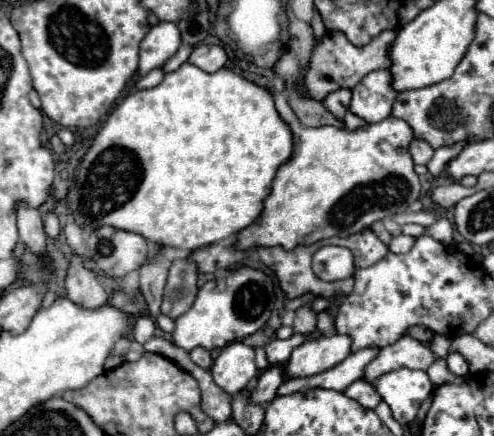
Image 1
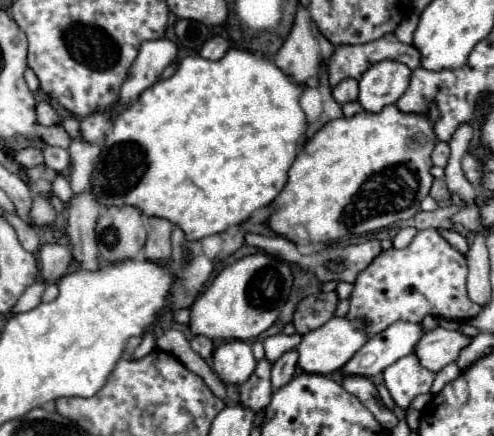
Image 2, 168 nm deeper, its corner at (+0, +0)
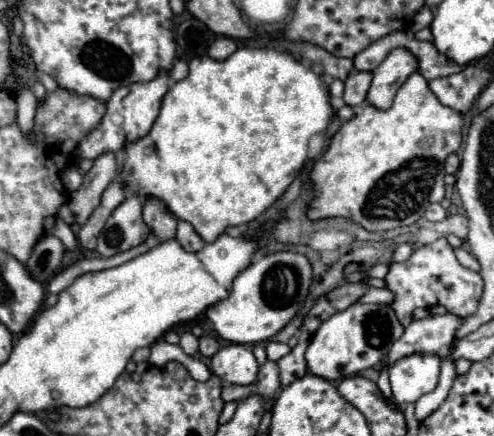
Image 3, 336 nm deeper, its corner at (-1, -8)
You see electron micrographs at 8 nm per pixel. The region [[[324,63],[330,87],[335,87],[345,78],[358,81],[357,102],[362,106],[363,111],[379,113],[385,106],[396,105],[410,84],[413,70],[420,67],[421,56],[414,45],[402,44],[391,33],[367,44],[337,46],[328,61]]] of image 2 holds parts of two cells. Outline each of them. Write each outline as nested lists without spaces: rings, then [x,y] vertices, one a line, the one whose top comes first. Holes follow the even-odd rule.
[[[393,33],[386,34],[374,42],[357,45],[340,45],[325,61],[330,87],[335,87],[345,78],[359,81],[368,68],[383,60],[398,61],[415,70],[420,67],[421,56],[414,45],[402,44]]]
[[[383,60],[368,68],[358,81],[357,102],[363,111],[379,113],[385,106],[396,105],[410,84],[412,69],[398,61]]]

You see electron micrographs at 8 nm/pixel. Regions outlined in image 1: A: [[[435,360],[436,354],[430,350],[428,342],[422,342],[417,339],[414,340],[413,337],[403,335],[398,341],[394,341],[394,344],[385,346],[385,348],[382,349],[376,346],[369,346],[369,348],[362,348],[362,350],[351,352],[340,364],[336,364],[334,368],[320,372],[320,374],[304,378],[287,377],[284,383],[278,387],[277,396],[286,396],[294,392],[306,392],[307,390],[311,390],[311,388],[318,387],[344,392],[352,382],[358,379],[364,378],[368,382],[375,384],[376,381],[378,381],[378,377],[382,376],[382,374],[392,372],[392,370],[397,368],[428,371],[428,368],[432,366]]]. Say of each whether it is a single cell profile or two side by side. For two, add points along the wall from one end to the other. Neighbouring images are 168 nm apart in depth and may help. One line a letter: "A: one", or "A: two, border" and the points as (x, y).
A: two, border (381, 349), (378, 355), (365, 368), (364, 377)

